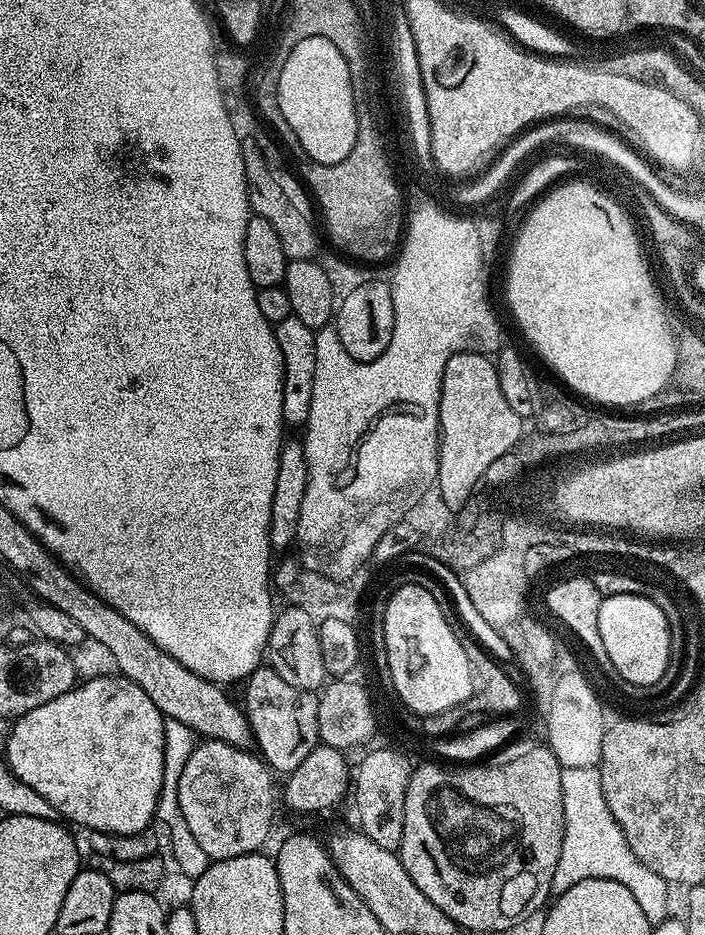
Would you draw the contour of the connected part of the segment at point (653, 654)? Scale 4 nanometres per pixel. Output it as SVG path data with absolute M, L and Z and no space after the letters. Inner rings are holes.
M638 593L605 595L598 610L598 634L602 634L614 670L626 683L650 686L665 674L671 658L671 630L665 614L650 597Z

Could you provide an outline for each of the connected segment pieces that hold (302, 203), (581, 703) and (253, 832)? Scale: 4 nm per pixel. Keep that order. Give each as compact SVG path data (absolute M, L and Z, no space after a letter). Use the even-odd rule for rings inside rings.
M245 139L240 145L244 177L248 187L248 206L255 215L266 218L282 241L282 250L289 260L311 260L317 255L321 233L318 231L318 216L305 185L288 172L275 168L264 157L264 152L255 144L255 139Z
M577 667L554 680L550 686L552 694L548 702L548 714L545 713L546 743L561 767L574 766L597 767L600 763L602 742L607 732L608 720L589 677Z
M204 740L197 743L194 754L190 754L190 762L186 762L186 767L182 769L182 778L178 782L178 806L182 806L182 814L186 818L186 826L190 826L190 834L194 834L195 840L198 841L198 846L202 846L202 850L206 850L209 861L225 860L226 858L234 858L242 854L250 854L251 852L259 852L265 846L264 843L268 840L268 835L272 832L272 819L276 816L276 804L278 808L278 788L272 785L274 773L263 759L255 751L247 748L239 748L232 746L222 740Z

